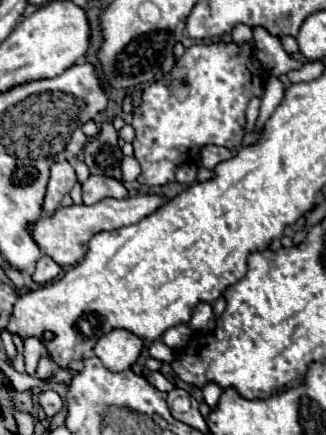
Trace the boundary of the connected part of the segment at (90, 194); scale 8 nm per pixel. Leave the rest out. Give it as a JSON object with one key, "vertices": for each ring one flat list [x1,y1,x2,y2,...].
{"vertices":[[90,175,82,185,82,197,84,197,86,205,98,203,104,197,124,199,126,195,128,195,128,191,122,185,122,181,106,177,106,175]]}

